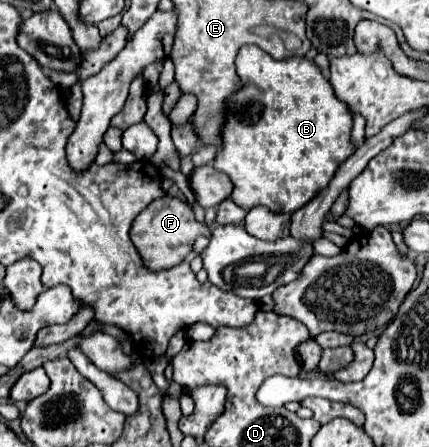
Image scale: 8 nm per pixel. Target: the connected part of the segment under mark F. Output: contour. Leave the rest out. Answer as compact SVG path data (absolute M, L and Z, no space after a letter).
M164 196L148 204L148 208L144 208L144 212L140 212L140 216L134 220L130 230L132 244L142 256L144 266L152 272L168 270L184 262L184 258L192 252L192 246L200 234L208 234L208 228L194 218L194 212L188 208L184 200L172 196Z

